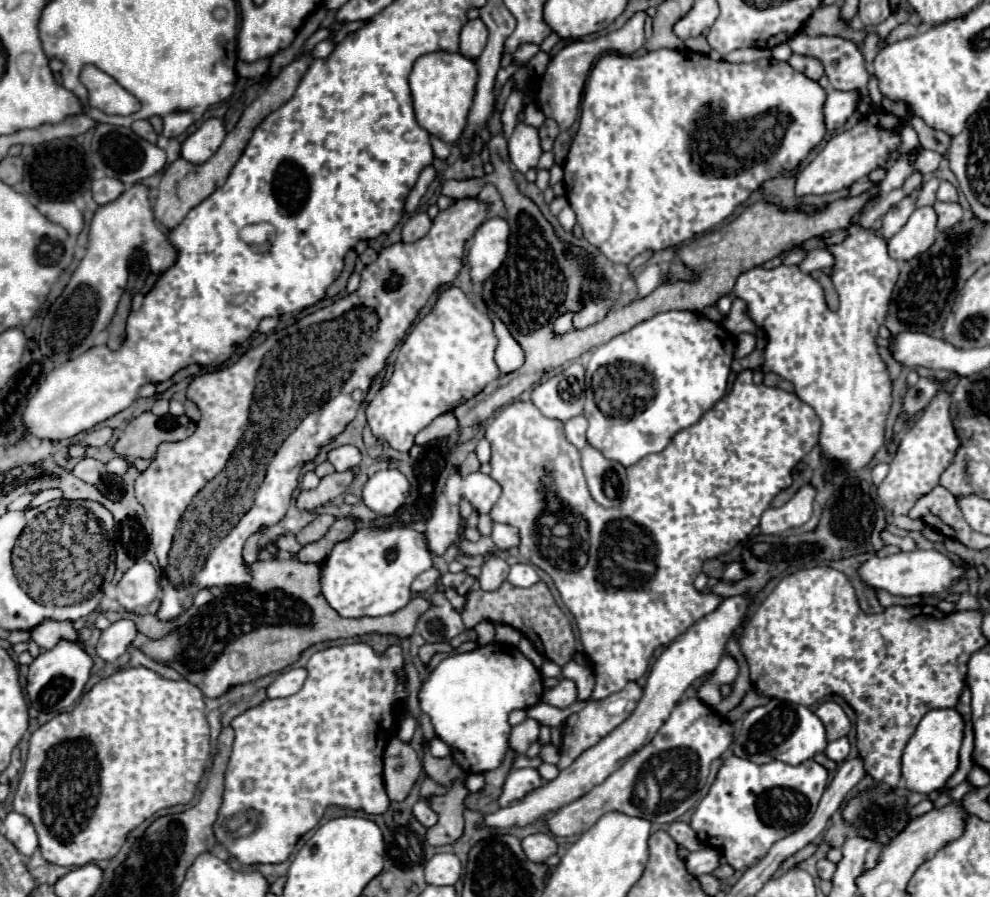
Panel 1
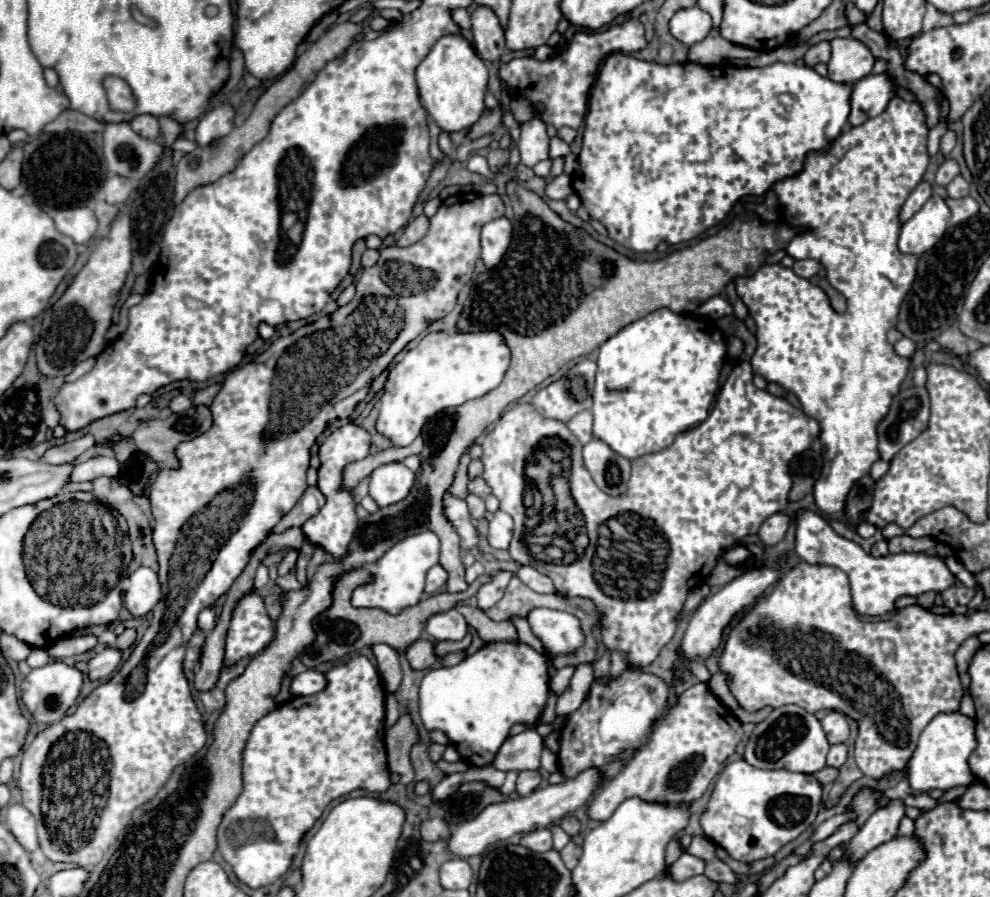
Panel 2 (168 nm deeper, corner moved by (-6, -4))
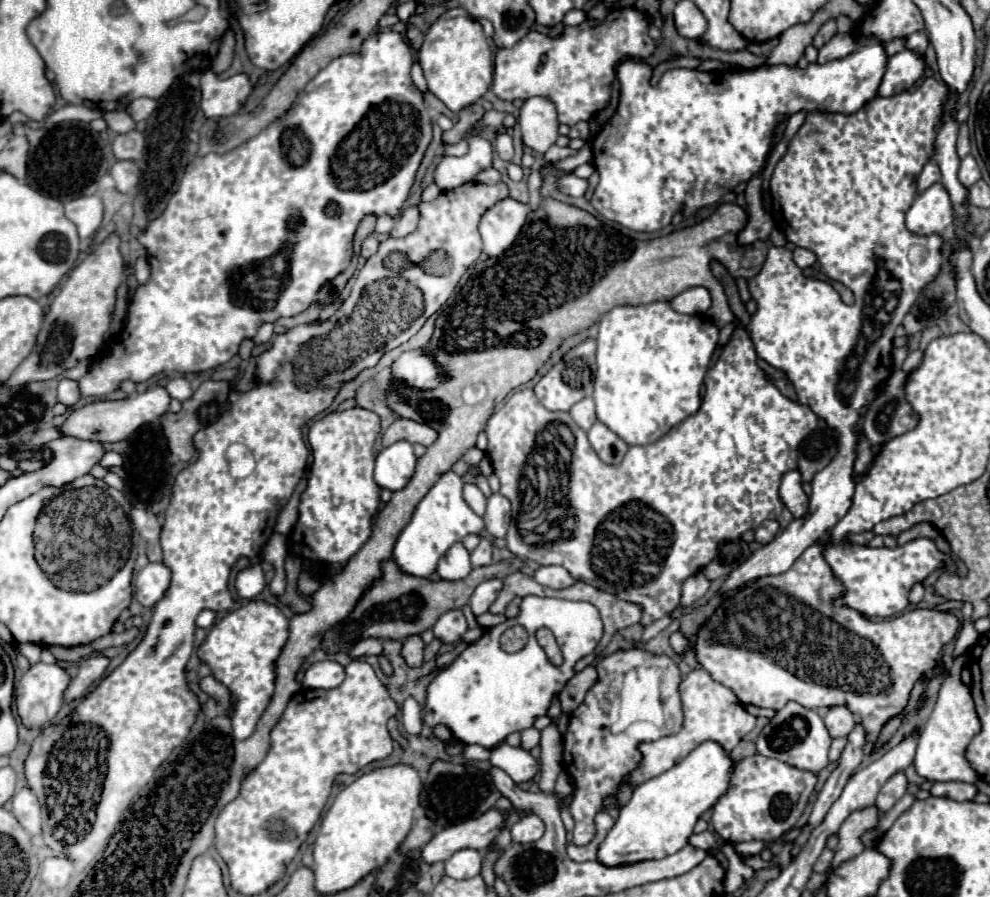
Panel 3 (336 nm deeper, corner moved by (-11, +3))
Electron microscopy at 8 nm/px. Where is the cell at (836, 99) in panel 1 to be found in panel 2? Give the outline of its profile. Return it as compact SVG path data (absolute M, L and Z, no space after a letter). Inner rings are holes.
M888 73L880 75L866 75L854 85L852 91L852 113L850 113L850 125L860 125L870 117L880 115L888 101L896 95L896 81Z

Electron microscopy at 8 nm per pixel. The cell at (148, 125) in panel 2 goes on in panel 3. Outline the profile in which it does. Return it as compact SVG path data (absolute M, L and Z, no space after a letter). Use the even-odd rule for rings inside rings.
M137 98L129 104L127 114L135 120L135 122L143 122L153 114L153 108L157 108L157 102L151 98Z

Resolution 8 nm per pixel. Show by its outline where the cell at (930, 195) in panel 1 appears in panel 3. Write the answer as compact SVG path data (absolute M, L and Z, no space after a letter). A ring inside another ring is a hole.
M961 124L959 126L959 132L957 132L957 154L961 158L965 158L971 150L971 144L969 144L969 132L967 132L967 124Z

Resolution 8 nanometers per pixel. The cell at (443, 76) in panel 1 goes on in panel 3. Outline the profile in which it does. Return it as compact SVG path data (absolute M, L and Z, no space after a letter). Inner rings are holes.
M465 8L447 10L429 28L419 50L419 64L423 68L429 92L455 114L483 98L493 80L493 56L489 42L481 26L465 12Z

